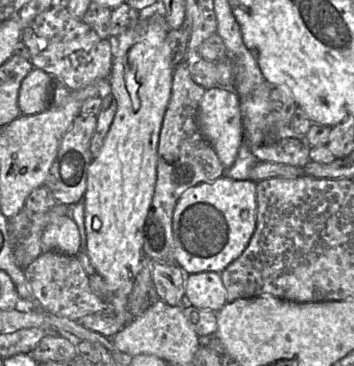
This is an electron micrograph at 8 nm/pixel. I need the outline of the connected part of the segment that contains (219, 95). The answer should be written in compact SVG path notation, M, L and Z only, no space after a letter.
M215 87L205 90L199 103L197 125L201 134L211 144L225 169L230 168L244 143L244 131L241 114L241 99L235 90Z

